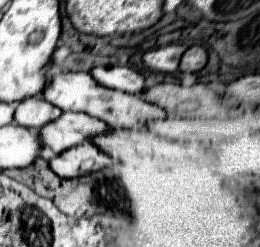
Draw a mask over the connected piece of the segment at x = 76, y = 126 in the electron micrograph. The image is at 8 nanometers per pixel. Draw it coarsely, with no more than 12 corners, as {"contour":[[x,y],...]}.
{"contour":[[63,112],[39,132],[61,154],[107,134],[109,124],[89,114]]}

